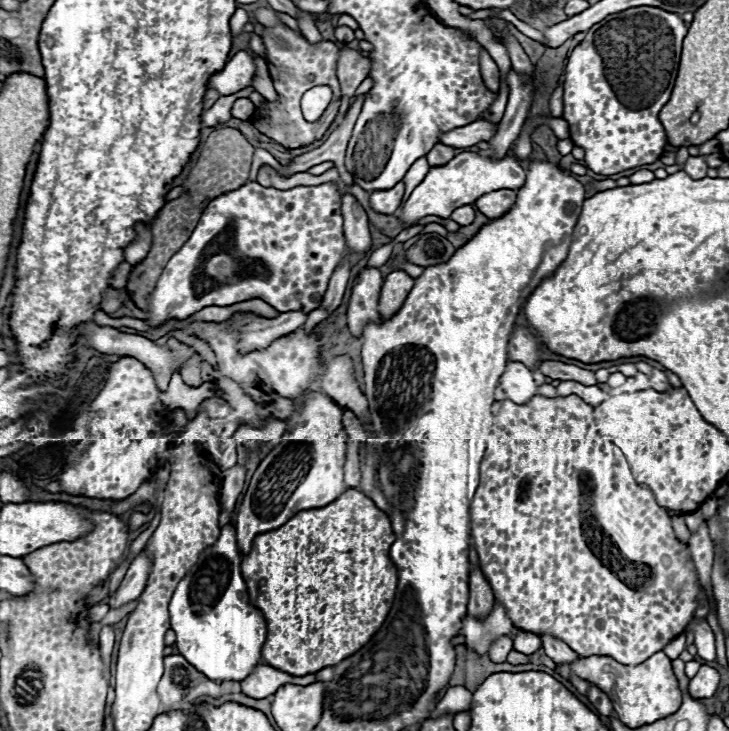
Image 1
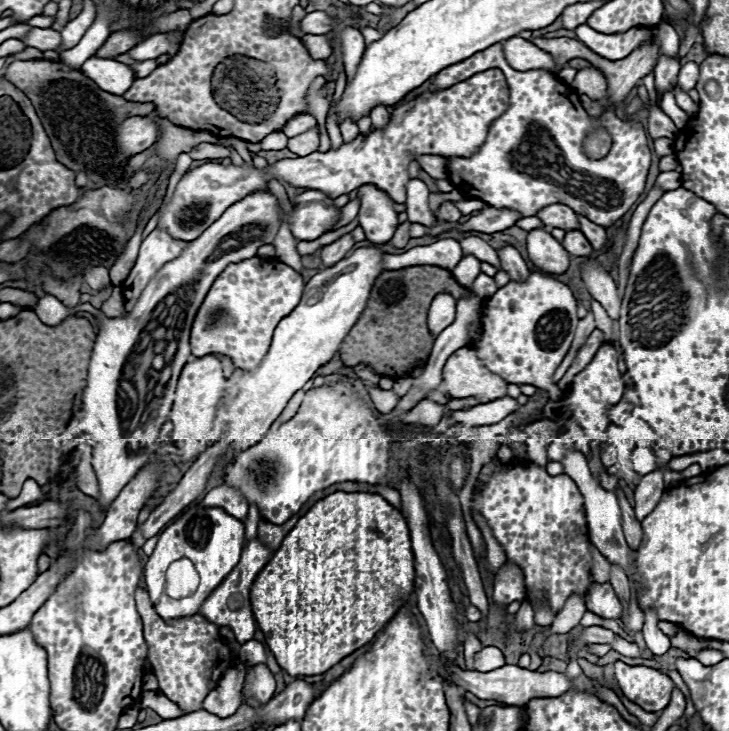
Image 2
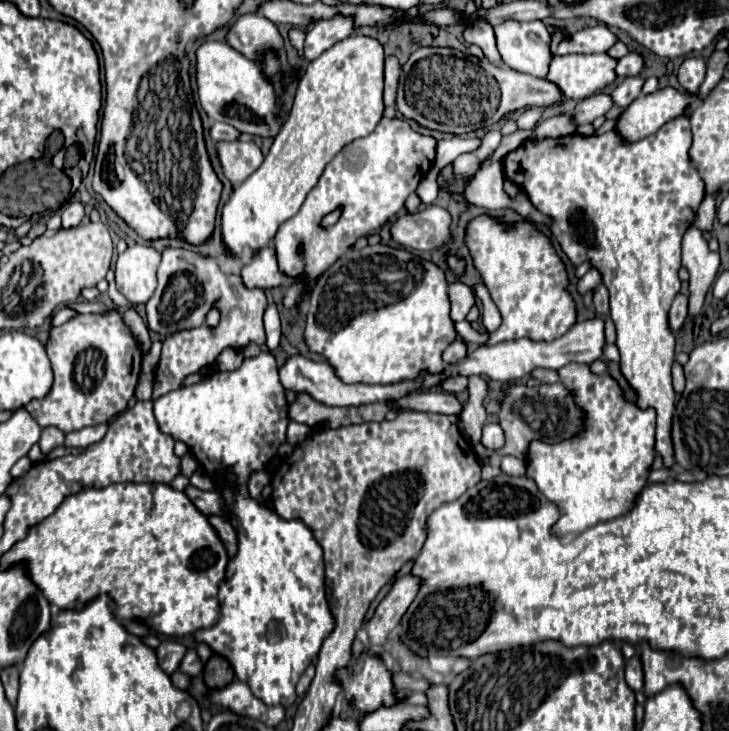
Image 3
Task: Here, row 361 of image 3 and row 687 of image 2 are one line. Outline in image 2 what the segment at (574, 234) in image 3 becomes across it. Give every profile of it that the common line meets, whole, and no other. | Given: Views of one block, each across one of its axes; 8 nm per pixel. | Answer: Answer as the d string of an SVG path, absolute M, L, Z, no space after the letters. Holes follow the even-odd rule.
M616 662L614 674L626 698L646 712L660 712L668 706L674 682L660 670Z

